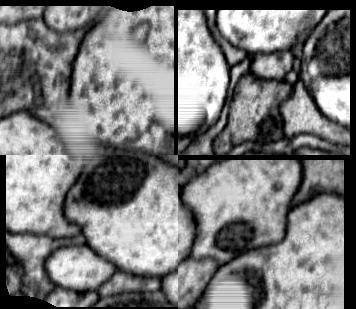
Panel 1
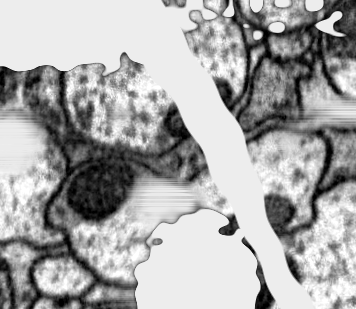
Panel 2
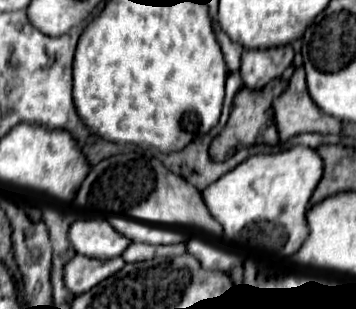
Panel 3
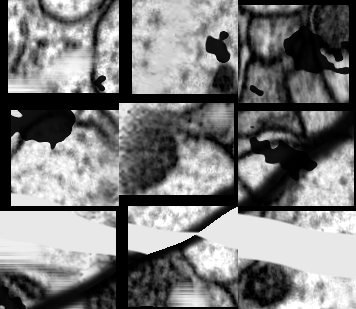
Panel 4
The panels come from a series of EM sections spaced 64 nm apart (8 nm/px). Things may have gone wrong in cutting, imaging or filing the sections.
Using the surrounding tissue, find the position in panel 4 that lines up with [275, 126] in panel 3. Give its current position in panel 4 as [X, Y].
[297, 119]

